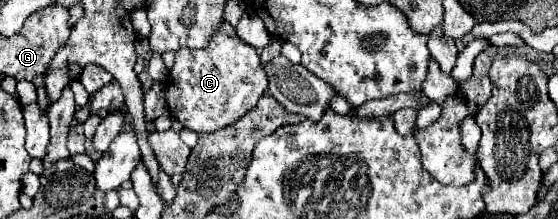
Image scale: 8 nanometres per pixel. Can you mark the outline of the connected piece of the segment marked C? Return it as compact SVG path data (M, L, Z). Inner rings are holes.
M220 23L204 49L180 47L176 51L174 71L166 81L166 101L174 119L196 133L210 133L226 127L250 111L264 95L268 77L260 67L256 49L244 43L230 23Z

